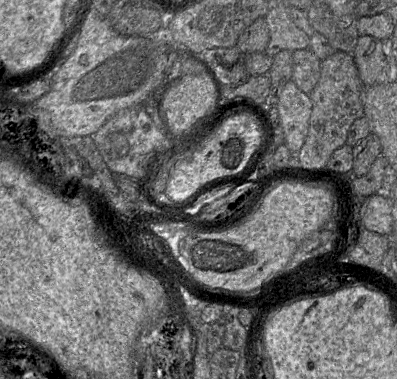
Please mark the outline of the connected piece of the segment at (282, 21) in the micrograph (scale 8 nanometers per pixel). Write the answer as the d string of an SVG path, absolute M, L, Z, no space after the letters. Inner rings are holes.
M279 4L264 16L269 32L269 43L264 53L269 57L282 50L294 52L309 48L310 37L290 19L287 6L290 5Z

